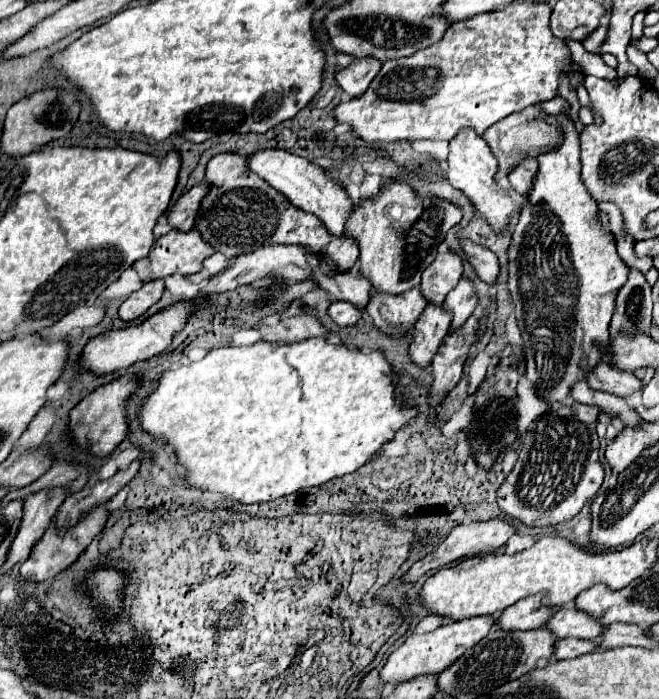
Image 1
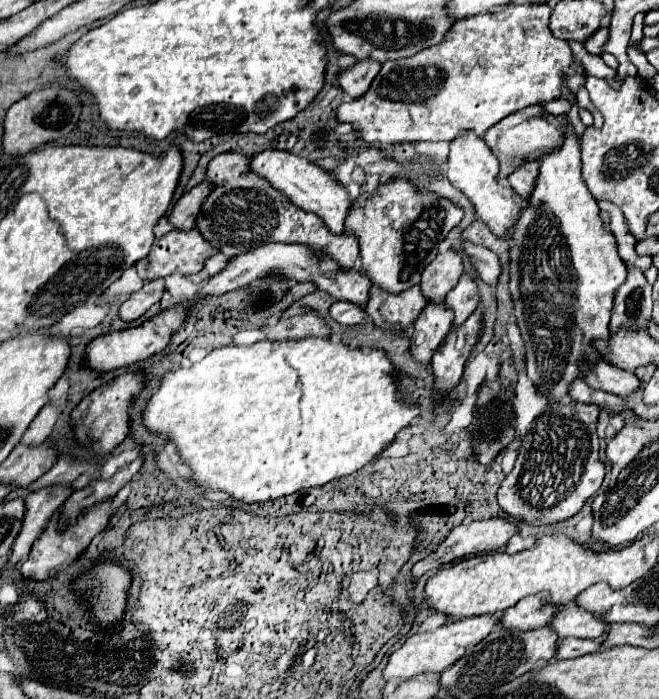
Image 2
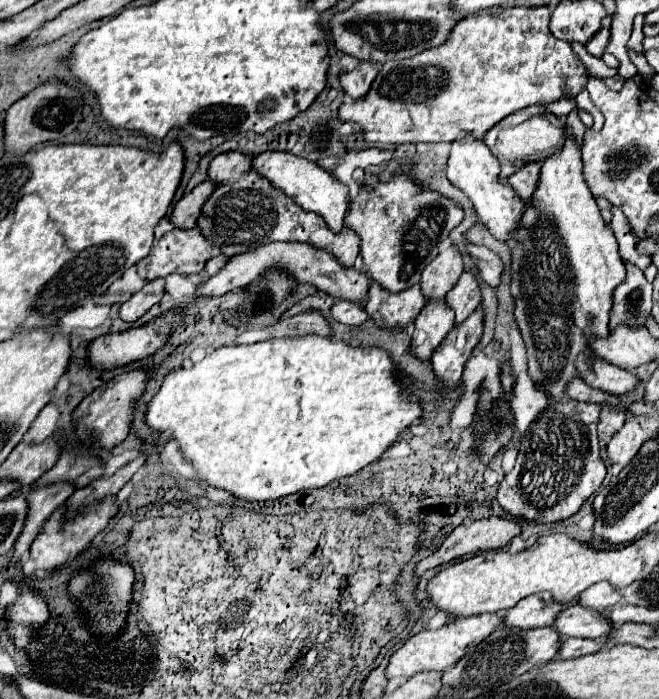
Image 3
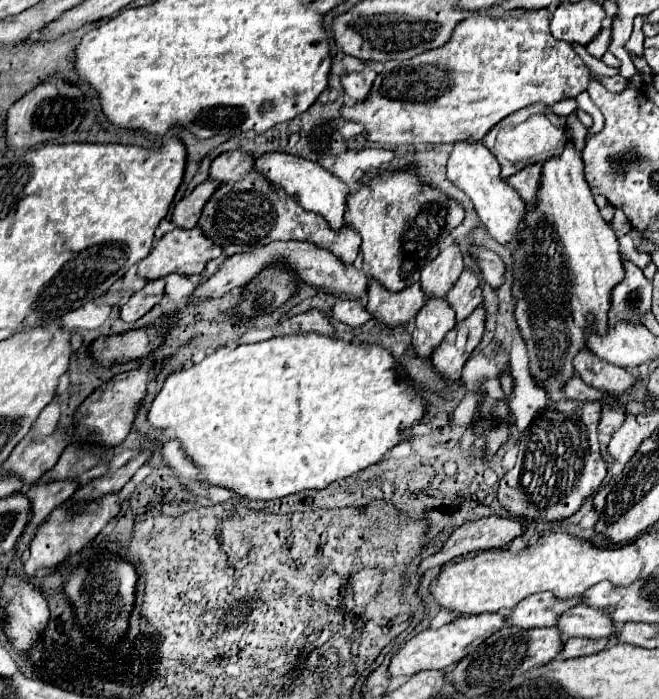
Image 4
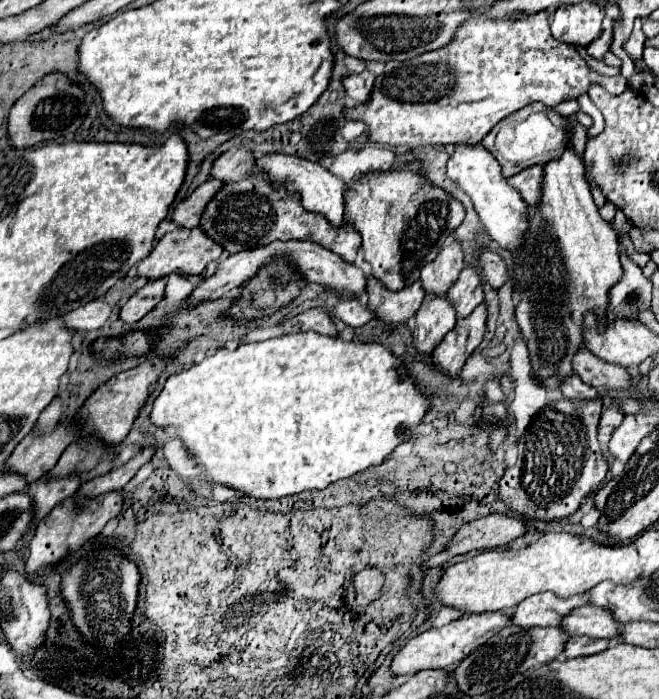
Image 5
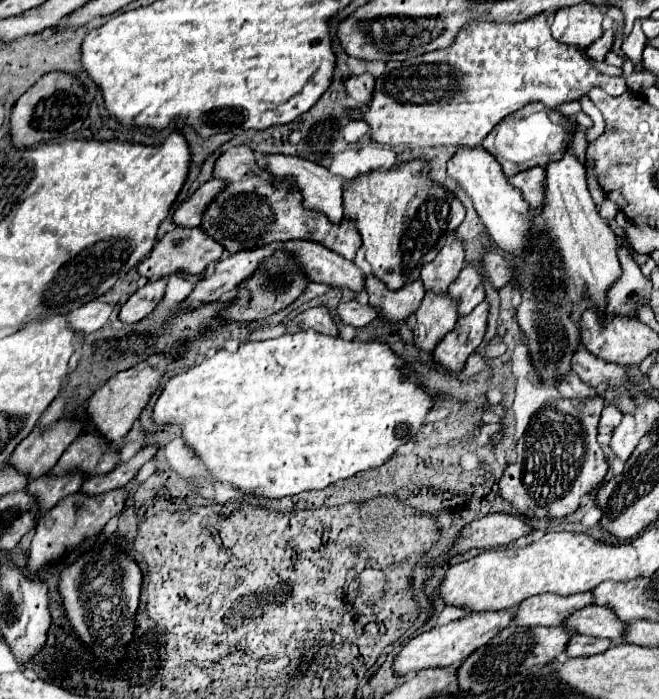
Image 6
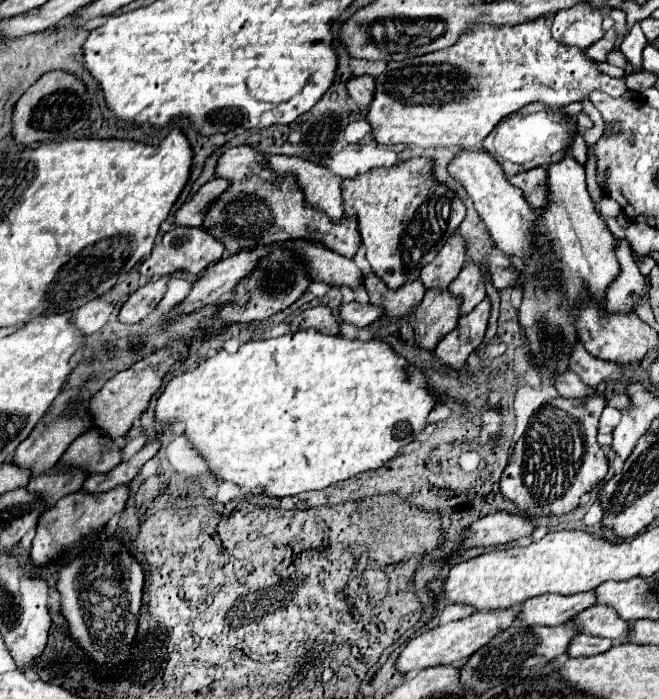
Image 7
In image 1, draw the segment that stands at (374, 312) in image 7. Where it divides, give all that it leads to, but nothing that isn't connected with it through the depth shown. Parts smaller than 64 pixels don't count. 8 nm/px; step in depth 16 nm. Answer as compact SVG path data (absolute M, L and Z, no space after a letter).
M332 302L332 306L328 308L328 314L340 326L354 326L364 318L364 312L350 302Z

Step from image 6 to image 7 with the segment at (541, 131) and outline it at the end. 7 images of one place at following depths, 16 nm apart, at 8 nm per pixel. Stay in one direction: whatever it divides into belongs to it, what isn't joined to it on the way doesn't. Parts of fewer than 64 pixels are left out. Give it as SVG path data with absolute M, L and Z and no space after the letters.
M542 108L538 112L522 110L500 120L500 124L486 136L484 148L496 162L500 162L506 176L514 176L514 174L526 172L528 168L542 166L540 162L546 156L554 156L556 162L561 161L566 150L572 146L576 132L578 132L576 120L572 116L562 114L560 110L558 112L554 112L552 108Z

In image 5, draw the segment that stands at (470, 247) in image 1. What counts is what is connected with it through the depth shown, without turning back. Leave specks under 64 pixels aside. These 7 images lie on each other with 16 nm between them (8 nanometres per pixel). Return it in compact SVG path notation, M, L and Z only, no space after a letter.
M484 250L480 254L480 268L482 268L482 276L484 280L492 286L492 288L500 288L506 284L508 280L508 264L504 262L504 258L492 250Z

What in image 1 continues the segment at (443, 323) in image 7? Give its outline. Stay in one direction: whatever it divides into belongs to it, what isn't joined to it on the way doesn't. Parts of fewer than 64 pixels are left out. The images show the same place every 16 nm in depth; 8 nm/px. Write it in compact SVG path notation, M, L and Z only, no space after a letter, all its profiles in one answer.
M428 304L424 308L424 312L414 324L414 332L410 338L410 356L418 366L430 366L432 356L438 352L444 336L450 330L450 322L452 314L444 310L444 306Z

